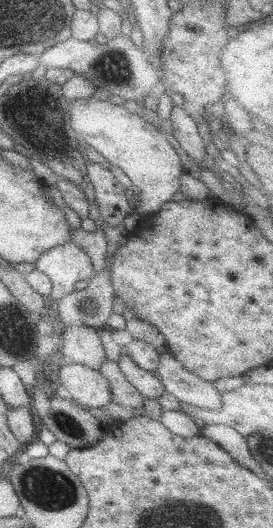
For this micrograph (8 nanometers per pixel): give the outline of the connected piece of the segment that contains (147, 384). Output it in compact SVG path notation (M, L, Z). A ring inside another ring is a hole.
M120 356L117 361L120 372L130 385L134 386L144 398L158 399L165 392L159 378L152 372L140 369L128 356Z

